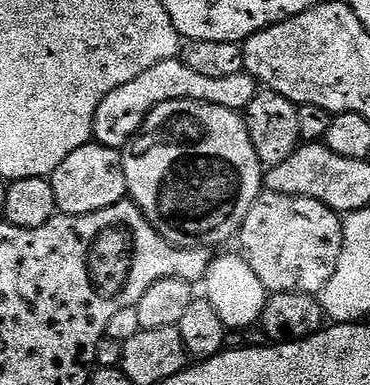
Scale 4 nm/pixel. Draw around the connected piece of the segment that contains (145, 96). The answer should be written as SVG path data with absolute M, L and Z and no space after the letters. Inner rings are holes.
M180 57L159 61L159 65L151 65L151 69L127 81L127 85L111 89L111 93L99 101L99 109L95 109L93 118L93 139L105 147L124 149L131 137L135 137L145 118L167 101L207 101L207 105L223 105L223 109L241 113L251 105L258 90L257 80L246 70L235 73L235 77L206 77L195 73L195 69L190 69Z

